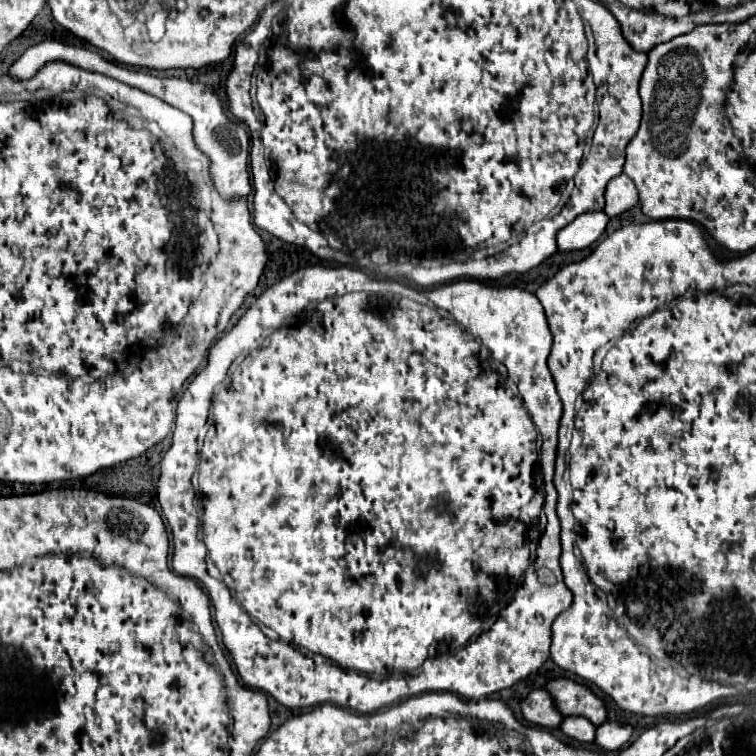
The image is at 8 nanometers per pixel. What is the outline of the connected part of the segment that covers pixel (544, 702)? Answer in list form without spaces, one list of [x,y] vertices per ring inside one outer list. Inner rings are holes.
[[[544,688],[528,694],[528,698],[522,702],[522,716],[532,726],[546,728],[546,730],[558,728],[562,722],[560,712],[556,710],[550,694],[546,694]]]

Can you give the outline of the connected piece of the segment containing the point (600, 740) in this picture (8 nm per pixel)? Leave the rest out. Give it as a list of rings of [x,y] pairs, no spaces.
[[[604,722],[602,726],[596,728],[594,744],[602,752],[616,752],[630,740],[630,736],[632,736],[630,726],[620,726],[616,722]]]

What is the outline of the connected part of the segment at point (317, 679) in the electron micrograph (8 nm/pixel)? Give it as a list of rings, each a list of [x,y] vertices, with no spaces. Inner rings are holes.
[[[336,265],[336,266],[328,266],[328,267],[326,267],[326,268],[324,268],[324,266],[308,266],[308,268],[300,268],[300,270],[296,270],[296,272],[294,272],[294,274],[290,274],[290,276],[286,276],[286,278],[282,278],[282,280],[280,280],[280,282],[278,282],[278,284],[274,284],[274,286],[272,286],[272,288],[268,288],[268,290],[266,290],[266,292],[264,292],[264,294],[262,294],[262,296],[258,296],[258,298],[256,298],[256,300],[252,300],[252,302],[250,302],[250,306],[248,306],[248,310],[246,310],[246,314],[244,314],[244,316],[242,316],[242,318],[240,318],[240,320],[238,320],[238,324],[236,324],[236,326],[234,326],[234,328],[232,328],[232,330],[230,330],[230,332],[226,332],[226,336],[224,336],[224,338],[220,338],[220,340],[218,340],[218,342],[216,342],[216,344],[214,344],[214,346],[212,346],[212,348],[210,348],[210,354],[208,354],[208,362],[206,362],[206,366],[204,366],[204,368],[202,368],[202,370],[200,370],[200,372],[198,372],[198,374],[196,374],[196,376],[194,376],[194,380],[192,380],[192,382],[190,382],[190,384],[188,384],[188,388],[186,388],[186,392],[184,392],[184,394],[182,394],[182,398],[180,398],[180,400],[178,400],[178,408],[176,408],[176,428],[174,428],[174,434],[172,434],[172,446],[170,446],[170,450],[168,450],[168,452],[166,452],[166,456],[164,456],[164,458],[162,458],[162,474],[160,474],[160,480],[158,480],[158,502],[160,502],[160,506],[162,506],[162,512],[164,512],[164,516],[166,516],[166,520],[168,520],[168,524],[170,524],[170,528],[172,528],[172,538],[174,538],[174,556],[172,556],[172,568],[174,568],[174,572],[176,572],[176,574],[180,574],[180,576],[188,576],[188,578],[196,578],[196,580],[200,580],[200,582],[202,582],[202,584],[204,584],[204,588],[206,588],[206,592],[208,592],[208,596],[210,596],[210,600],[212,600],[212,606],[214,606],[214,612],[216,612],[216,614],[214,614],[214,616],[216,616],[216,624],[218,624],[218,628],[220,628],[220,632],[222,632],[222,642],[224,642],[224,646],[226,646],[226,650],[228,650],[228,652],[230,652],[230,656],[232,656],[232,660],[234,660],[234,664],[236,664],[236,670],[238,670],[238,676],[240,676],[240,678],[242,678],[242,682],[244,682],[244,686],[248,686],[248,688],[254,688],[254,690],[262,690],[262,692],[268,692],[268,694],[270,694],[270,696],[274,696],[274,698],[276,698],[276,700],[278,700],[278,702],[280,702],[280,704],[282,704],[282,706],[286,706],[286,708],[290,708],[290,710],[292,710],[292,708],[306,708],[306,706],[316,706],[316,704],[336,704],[336,706],[342,706],[342,708],[350,708],[350,710],[354,710],[354,712],[360,712],[360,714],[370,714],[370,712],[376,712],[376,710],[380,710],[380,708],[386,708],[386,706],[390,706],[390,704],[394,704],[394,702],[398,702],[398,700],[404,700],[404,698],[410,698],[410,696],[416,696],[416,694],[420,694],[420,692],[452,692],[452,694],[456,694],[456,696],[462,696],[462,698],[466,698],[466,700],[480,700],[480,698],[484,698],[484,696],[490,696],[490,694],[494,694],[494,692],[498,692],[498,690],[504,690],[504,688],[510,688],[510,686],[512,686],[512,684],[516,684],[516,682],[518,682],[518,680],[522,680],[522,678],[526,678],[526,676],[528,676],[528,674],[532,674],[532,672],[536,672],[536,670],[538,670],[538,668],[540,668],[540,666],[542,666],[542,664],[544,664],[544,662],[546,662],[546,660],[548,660],[548,656],[550,656],[550,642],[552,642],[552,632],[550,632],[550,626],[552,626],[552,622],[554,622],[554,620],[556,620],[556,616],[558,616],[558,614],[562,614],[562,612],[564,612],[564,610],[568,610],[568,608],[570,608],[570,606],[572,606],[572,592],[570,592],[570,590],[568,590],[568,588],[566,588],[566,584],[564,584],[564,578],[562,578],[562,570],[560,570],[560,554],[561,554],[561,543],[560,543],[560,531],[561,531],[561,528],[560,528],[560,521],[559,521],[559,518],[558,518],[558,516],[557,516],[557,513],[556,513],[556,504],[557,504],[557,498],[558,498],[558,494],[556,494],[556,490],[554,490],[554,484],[552,484],[552,476],[554,476],[554,471],[555,471],[555,460],[556,460],[556,448],[554,448],[554,436],[556,436],[556,438],[558,438],[558,426],[560,426],[560,416],[562,416],[562,402],[560,402],[560,398],[558,398],[558,392],[556,392],[556,386],[554,386],[554,380],[552,380],[552,374],[550,374],[550,370],[548,370],[548,364],[546,364],[546,360],[548,360],[548,354],[550,354],[550,348],[552,348],[552,334],[550,334],[550,328],[548,328],[548,322],[546,322],[546,316],[544,316],[544,308],[542,308],[542,304],[540,304],[540,302],[538,302],[538,300],[536,300],[536,296],[534,296],[534,294],[530,294],[530,292],[526,292],[526,290],[520,290],[520,288],[514,288],[514,286],[508,286],[508,288],[500,288],[500,286],[490,286],[490,284],[484,284],[484,282],[480,282],[480,280],[456,280],[456,282],[448,282],[448,284],[442,284],[442,286],[440,286],[440,288],[434,288],[434,289],[431,289],[431,290],[415,290],[415,289],[413,289],[413,288],[411,288],[411,287],[409,287],[409,286],[406,286],[406,285],[405,285],[405,284],[404,284],[404,283],[400,283],[400,282],[398,282],[398,281],[392,281],[392,280],[377,280],[377,279],[372,279],[372,278],[368,278],[368,276],[366,276],[366,274],[364,274],[364,272],[362,272],[362,270],[356,270],[356,268],[353,268],[353,267],[352,267],[352,268],[351,268],[351,267],[349,267],[349,266],[347,266],[347,265]],[[490,352],[492,352],[492,356],[494,356],[494,358],[496,358],[496,360],[497,360],[497,361],[499,361],[499,362],[501,362],[501,363],[502,363],[502,364],[504,364],[504,366],[505,366],[505,367],[506,367],[506,370],[507,370],[507,376],[506,376],[506,377],[507,377],[507,380],[508,380],[508,381],[514,381],[514,383],[513,383],[513,387],[510,387],[510,386],[506,386],[506,384],[504,384],[504,380],[502,380],[502,378],[500,378],[500,372],[498,372],[498,368],[496,368],[496,360],[494,360],[494,358],[492,358],[492,356],[490,356]],[[536,464],[539,464],[539,466],[540,466],[540,469],[541,469],[541,471],[542,471],[542,473],[543,473],[543,480],[544,480],[544,481],[543,481],[543,482],[544,482],[544,490],[545,490],[545,491],[544,491],[544,492],[545,492],[545,498],[544,498],[544,496],[542,496],[542,492],[540,492],[540,488],[538,488],[538,478],[536,478]],[[540,502],[542,502],[542,504],[544,504],[544,505],[543,505],[543,511],[544,511],[544,512],[546,512],[546,518],[548,518],[548,524],[546,524],[546,530],[544,530],[544,534],[542,534],[542,538],[540,538],[540,542],[538,542],[538,548],[536,548],[536,542],[532,542],[532,540],[534,540],[534,534],[526,534],[526,532],[528,532],[528,528],[532,528],[532,526],[534,526],[534,524],[536,524],[536,520],[538,520],[538,516],[540,516],[540,512],[542,512],[542,508],[540,508]],[[486,618],[496,618],[496,622],[494,622],[494,624],[492,624],[492,628],[490,628],[490,630],[486,630],[486,632],[482,632],[482,634],[480,634],[480,636],[476,636],[476,638],[472,638],[472,636],[474,636],[474,632],[480,632],[480,630],[482,630],[482,624],[484,624],[484,622],[486,622]],[[442,644],[458,644],[458,646],[461,646],[461,647],[459,647],[459,648],[458,648],[458,649],[456,649],[456,652],[454,652],[454,654],[451,654],[451,653],[440,653],[440,654],[439,654],[439,655],[437,655],[437,656],[436,656],[436,654],[438,654],[438,650],[440,650],[440,646],[442,646]],[[358,672],[366,672],[366,674],[368,674],[368,672],[370,672],[370,674],[378,674],[378,676],[392,676],[392,674],[394,674],[394,676],[396,676],[396,674],[406,674],[406,672],[408,672],[408,674],[406,674],[406,676],[400,676],[400,678],[384,678],[384,680],[374,680],[374,678],[370,678],[370,676],[358,676]]]

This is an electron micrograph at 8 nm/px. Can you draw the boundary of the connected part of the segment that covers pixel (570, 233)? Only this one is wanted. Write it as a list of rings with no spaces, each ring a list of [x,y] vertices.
[[[586,212],[580,214],[574,222],[562,228],[556,236],[558,252],[584,250],[592,242],[596,242],[608,224],[608,216],[604,212]]]

